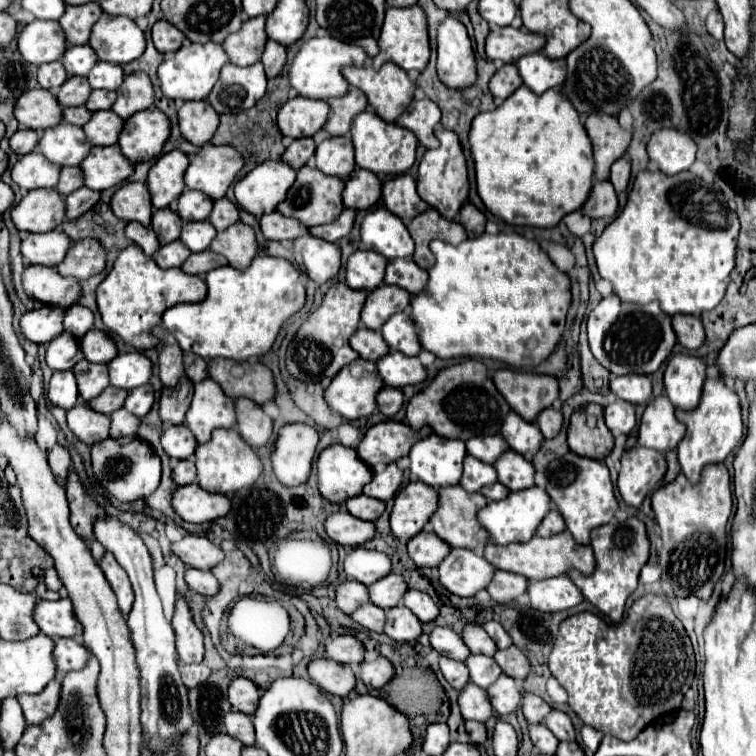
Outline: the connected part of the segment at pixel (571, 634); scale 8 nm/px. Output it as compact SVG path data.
M645 595L619 623L607 623L589 611L567 617L559 625L549 669L569 693L569 707L585 725L633 741L657 717L681 707L695 677L695 655L671 607L655 595Z

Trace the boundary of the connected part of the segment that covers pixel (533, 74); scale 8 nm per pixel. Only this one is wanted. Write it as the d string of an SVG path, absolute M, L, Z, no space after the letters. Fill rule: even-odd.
M531 53L517 61L519 75L523 79L523 85L527 85L537 95L545 93L551 87L557 87L565 79L565 59L549 59L543 53Z

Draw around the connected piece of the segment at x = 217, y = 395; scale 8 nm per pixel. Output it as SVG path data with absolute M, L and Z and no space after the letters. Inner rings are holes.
M203 379L195 385L191 407L185 415L185 425L195 435L197 443L205 443L211 431L217 427L235 425L233 399L223 395L221 387L213 379Z

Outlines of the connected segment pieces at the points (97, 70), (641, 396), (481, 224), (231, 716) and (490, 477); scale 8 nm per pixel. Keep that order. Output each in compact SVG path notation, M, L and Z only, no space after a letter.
M97 63L87 79L93 89L117 89L123 83L123 69L113 63Z
M621 375L611 379L611 391L633 405L649 403L651 399L651 379L647 375Z
M465 203L457 215L457 221L465 227L467 237L479 237L485 231L485 215L471 203Z
M229 711L229 713L223 717L223 723L225 723L227 735L235 737L235 739L241 741L243 745L253 745L253 743L255 743L255 731L253 731L251 717L247 717L245 713Z
M471 455L465 457L463 461L463 477L461 477L461 487L467 491L479 491L479 487L487 483L495 483L495 467L489 463L483 463Z

